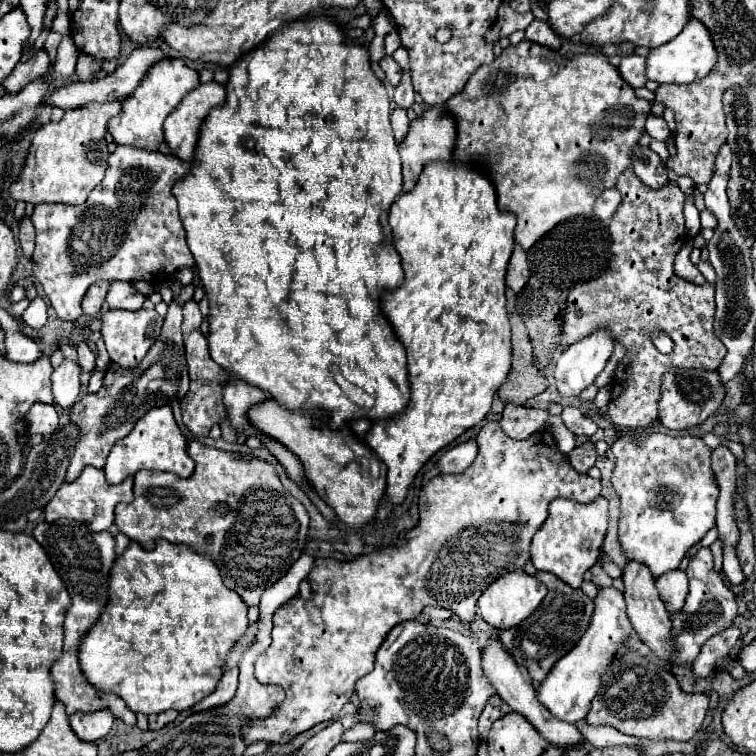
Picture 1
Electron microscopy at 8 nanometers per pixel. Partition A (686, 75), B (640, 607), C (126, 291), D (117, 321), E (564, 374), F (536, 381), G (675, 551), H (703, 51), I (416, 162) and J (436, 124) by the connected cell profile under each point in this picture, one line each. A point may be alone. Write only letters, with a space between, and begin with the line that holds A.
A H
B
C
D
E
F
G
I J

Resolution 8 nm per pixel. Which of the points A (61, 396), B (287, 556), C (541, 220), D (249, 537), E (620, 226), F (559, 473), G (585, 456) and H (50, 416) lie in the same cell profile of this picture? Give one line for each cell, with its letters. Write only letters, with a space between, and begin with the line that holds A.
A
B D
C
E
F
G
H

